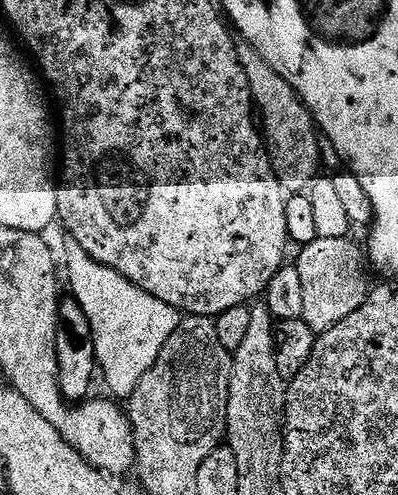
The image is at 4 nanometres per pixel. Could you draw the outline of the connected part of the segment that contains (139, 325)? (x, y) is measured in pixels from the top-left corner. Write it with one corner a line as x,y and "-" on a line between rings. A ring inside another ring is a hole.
71,239
66,240
63,273
69,276
72,300
79,303
91,325
93,356
96,364
101,364
101,373
114,393
110,394
117,399
128,399
139,379
143,379
159,359
159,351
163,351
183,315
175,307
163,303
163,299
155,299
155,295
119,275
119,271
91,259
91,255

